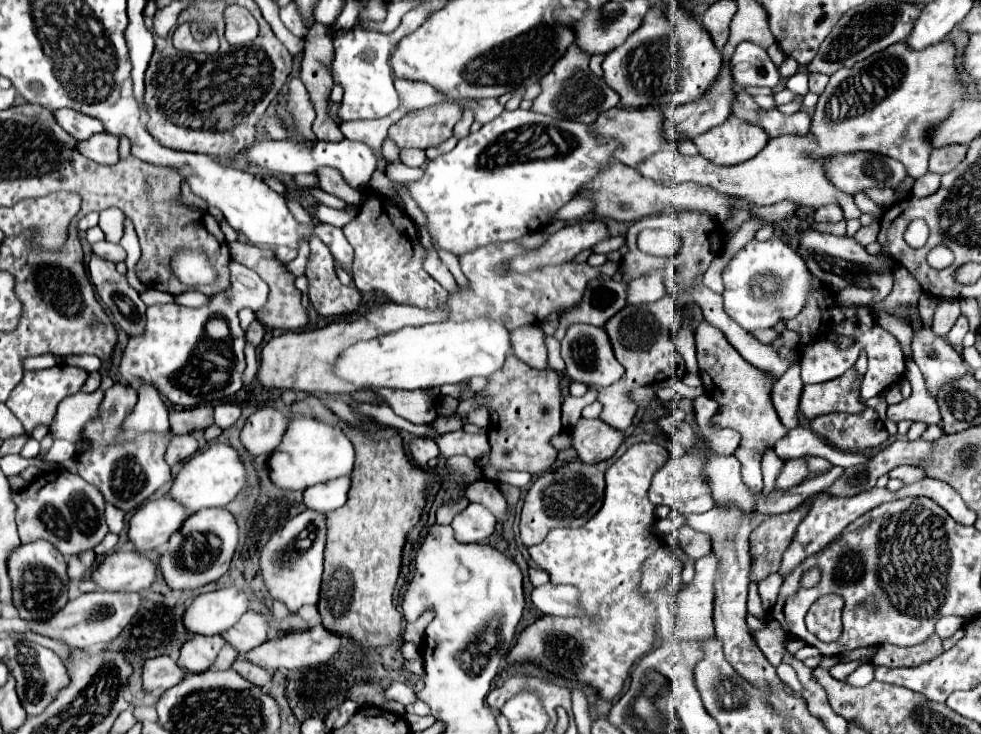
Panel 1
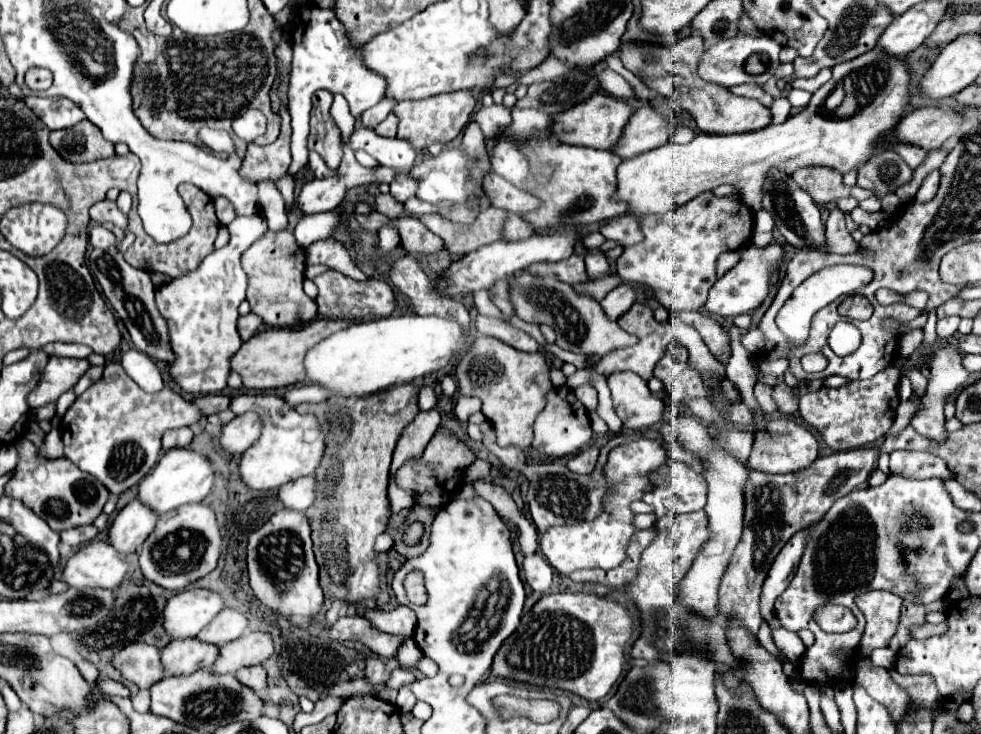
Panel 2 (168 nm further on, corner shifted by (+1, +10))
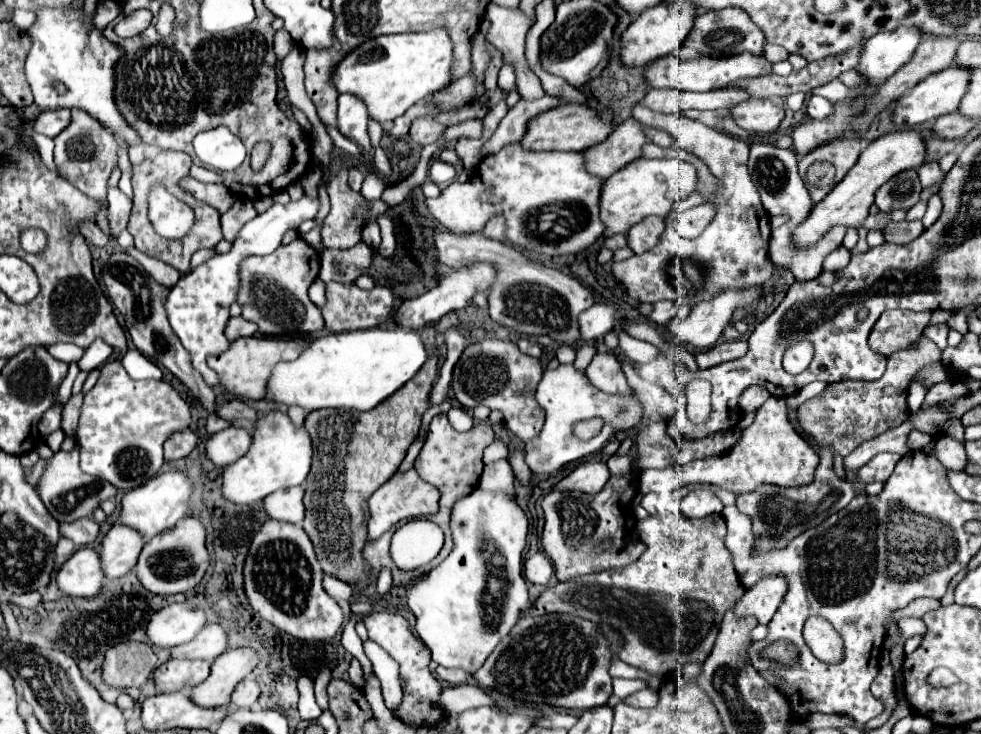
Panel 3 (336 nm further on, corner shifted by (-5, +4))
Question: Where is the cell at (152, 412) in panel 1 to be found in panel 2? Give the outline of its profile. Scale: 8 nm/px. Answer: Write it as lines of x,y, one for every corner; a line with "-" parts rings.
130,349
128,353
122,355
122,367
128,373
128,377
132,377
148,393
162,391
162,387
164,387
162,375
160,375
156,363
148,355
144,355
136,349

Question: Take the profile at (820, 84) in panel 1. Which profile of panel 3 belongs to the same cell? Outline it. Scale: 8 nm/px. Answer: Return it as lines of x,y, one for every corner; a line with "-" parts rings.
834,79
832,83
826,83
824,87
818,87
818,89
812,91
812,93
814,93
814,95
822,95
822,97
834,101
834,103
844,101
844,99
854,99
854,97
858,95
856,91
852,91
850,87
846,87
846,85
840,83
838,79

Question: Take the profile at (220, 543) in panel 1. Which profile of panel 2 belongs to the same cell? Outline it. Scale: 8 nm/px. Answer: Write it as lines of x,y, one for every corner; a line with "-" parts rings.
202,503
182,505
174,515
162,515
154,533
144,541
140,549
140,569
144,577
154,581
156,585
182,591
190,583
216,569
220,555
222,535
214,511

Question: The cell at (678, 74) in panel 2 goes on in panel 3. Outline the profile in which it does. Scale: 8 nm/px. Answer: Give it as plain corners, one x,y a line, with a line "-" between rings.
750,99
738,103
732,109
732,117
746,131
776,133
784,119
784,109
770,99

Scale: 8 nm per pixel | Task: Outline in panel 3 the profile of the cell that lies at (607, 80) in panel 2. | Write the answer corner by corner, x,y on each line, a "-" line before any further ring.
638,105
634,117
650,127
668,131
680,149
698,155
710,169
710,173
718,179
718,189
712,199
702,193
692,193
680,205
694,207
700,203
712,201
716,207
716,215
712,223
698,235
696,239
684,239
674,229
676,211
666,221
666,231
662,233
658,245
652,251
642,255
632,255
626,261
614,263
612,273
619,284
626,287
628,295
640,303
656,303
656,301
680,301
686,305
696,305
700,301
710,301
726,289
742,289
766,285
772,279
772,263
768,259
770,245
770,223
764,223
764,235
760,229
762,219
762,201
760,195
748,175
748,143
740,137
732,137
724,131
706,127
700,121
686,119
682,115
654,115
646,107

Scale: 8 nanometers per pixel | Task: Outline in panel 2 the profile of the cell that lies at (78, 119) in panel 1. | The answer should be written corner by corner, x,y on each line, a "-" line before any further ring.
26,97
24,99
30,109
46,123
48,129
68,129
78,125
80,121
86,119
82,109
74,105
70,99
60,99
60,97

